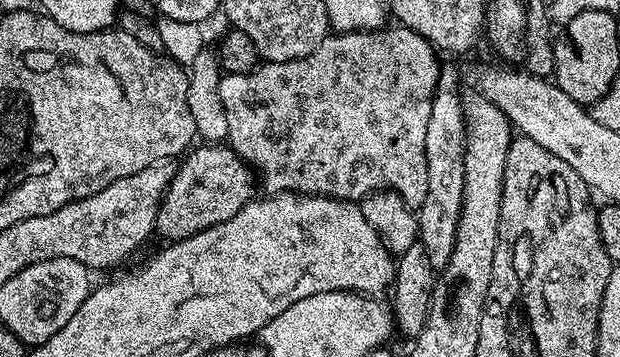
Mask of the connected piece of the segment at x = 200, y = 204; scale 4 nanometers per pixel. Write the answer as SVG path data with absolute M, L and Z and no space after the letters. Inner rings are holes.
M229 145L198 146L181 160L182 164L177 164L168 189L162 194L154 229L159 236L163 235L163 240L187 239L204 229L212 229L212 225L220 225L228 221L228 217L236 217L236 213L255 198L256 175L250 164L238 158Z

